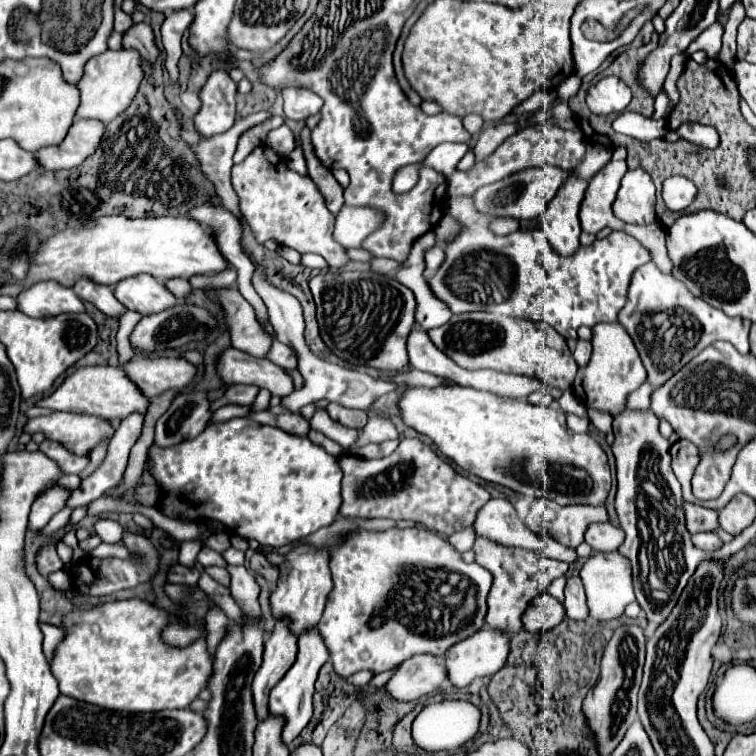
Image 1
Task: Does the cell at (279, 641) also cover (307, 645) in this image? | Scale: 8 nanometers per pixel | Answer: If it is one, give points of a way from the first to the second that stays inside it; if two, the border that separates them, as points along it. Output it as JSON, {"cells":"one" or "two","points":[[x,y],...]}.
{"cells":"two","points":[[269,713],[270,690],[284,678],[294,665],[297,658],[299,635]]}

